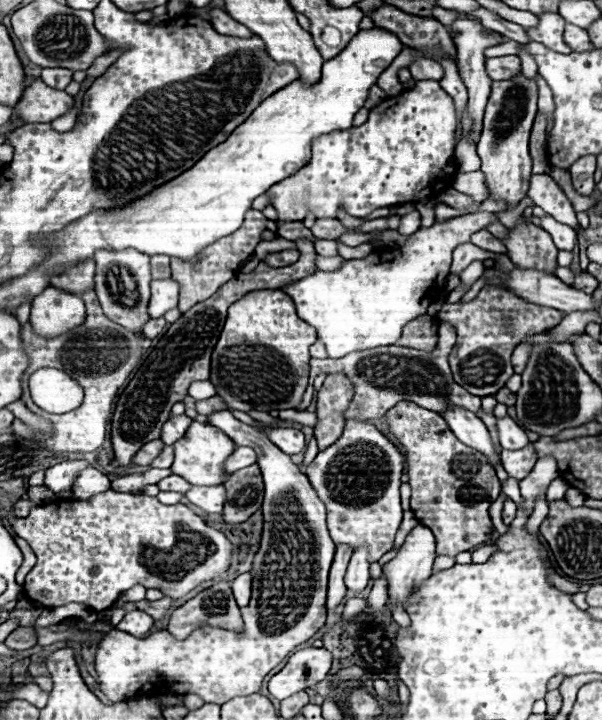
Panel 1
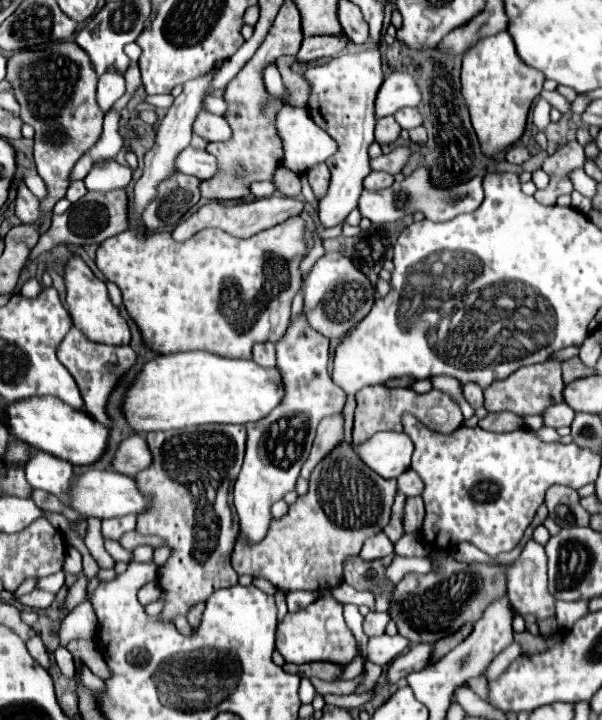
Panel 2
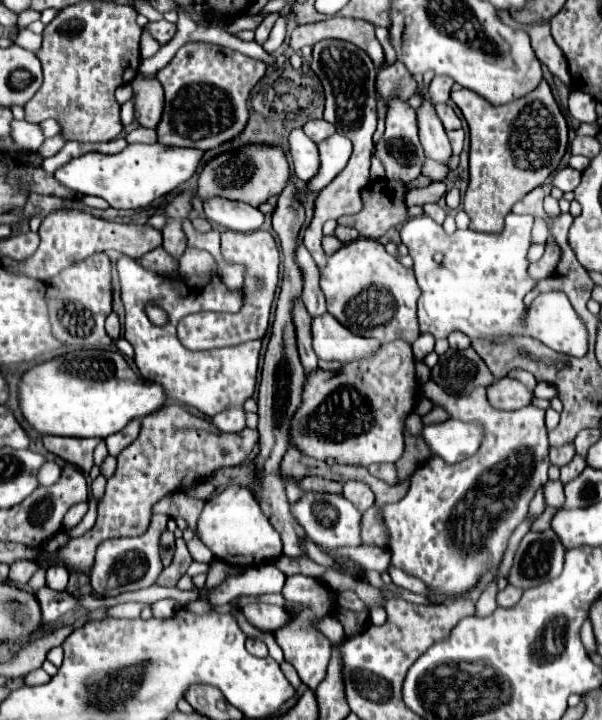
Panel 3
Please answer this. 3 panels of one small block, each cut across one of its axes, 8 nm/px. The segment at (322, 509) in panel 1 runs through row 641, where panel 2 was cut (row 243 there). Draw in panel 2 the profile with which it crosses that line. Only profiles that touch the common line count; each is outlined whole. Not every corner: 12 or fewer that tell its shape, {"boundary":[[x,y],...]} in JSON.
{"boundary":[[306,222],[96,264],[152,350],[250,358],[286,332]]}

